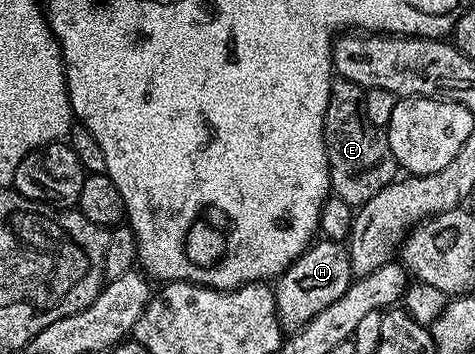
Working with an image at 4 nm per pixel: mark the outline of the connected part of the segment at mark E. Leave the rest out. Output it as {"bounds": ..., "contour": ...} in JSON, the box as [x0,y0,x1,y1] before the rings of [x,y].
{"bounds":[323,77,400,208],"contour":[[[336,77],[329,88],[329,104],[323,117],[323,135],[327,149],[327,163],[331,177],[331,194],[345,200],[353,208],[363,206],[381,188],[396,181],[400,173],[399,162],[389,148],[386,129],[375,126],[365,116],[363,107],[364,87],[356,82]]]}

